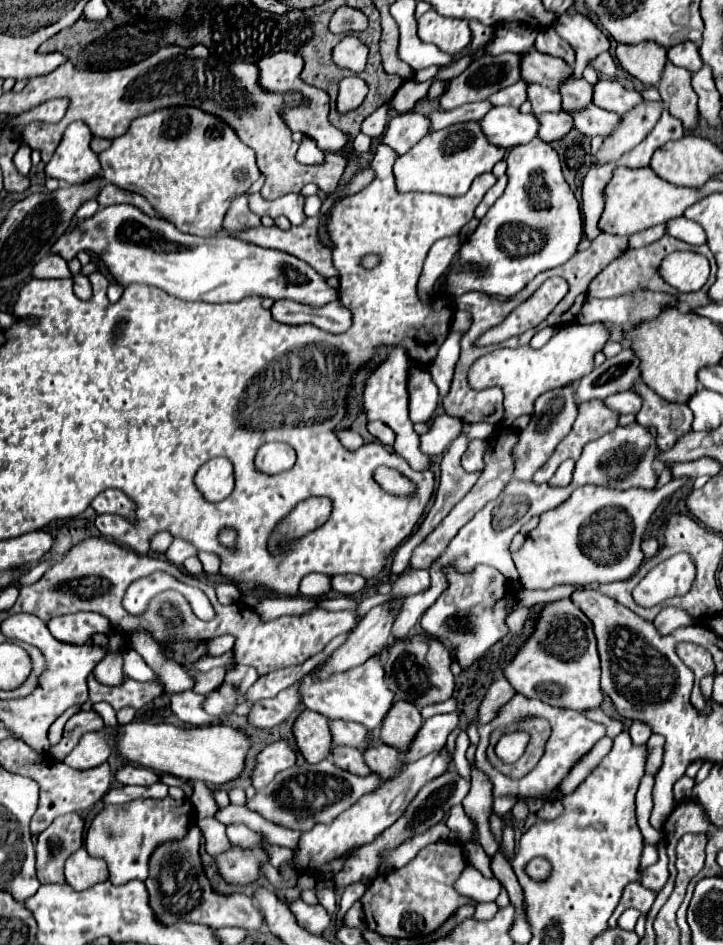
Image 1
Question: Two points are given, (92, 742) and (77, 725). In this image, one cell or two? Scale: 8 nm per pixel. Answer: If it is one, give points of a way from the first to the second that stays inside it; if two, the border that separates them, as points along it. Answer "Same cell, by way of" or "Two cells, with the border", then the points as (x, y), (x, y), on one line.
Two cells, with the border (63, 762), (63, 759), (79, 744), (83, 735), (104, 730)

